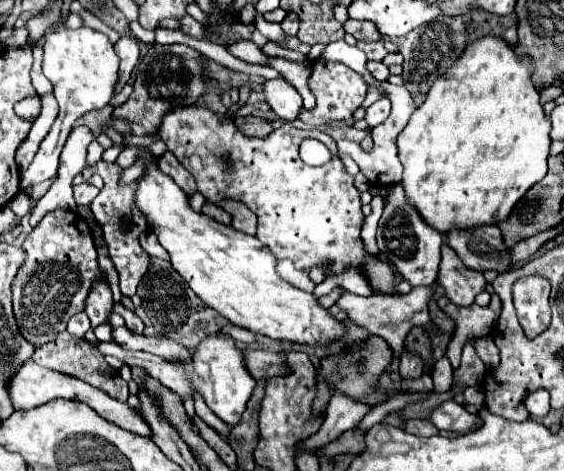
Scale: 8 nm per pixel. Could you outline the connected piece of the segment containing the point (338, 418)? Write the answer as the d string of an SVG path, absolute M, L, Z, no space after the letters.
M334 391L332 399L328 403L326 419L324 419L322 427L312 437L308 437L304 441L298 441L298 447L302 451L304 449L312 451L312 449L318 449L318 447L322 447L326 443L336 441L344 431L354 429L364 419L364 415L370 411L370 407L372 405L368 405L368 403L348 399L342 393Z

